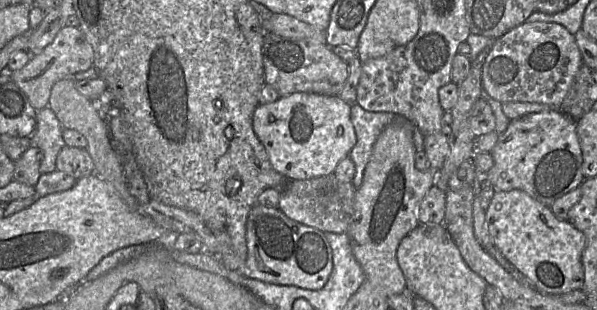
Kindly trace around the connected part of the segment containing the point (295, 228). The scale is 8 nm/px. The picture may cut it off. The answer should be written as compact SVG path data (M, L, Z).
M260 203L250 209L246 220L246 246L243 275L264 283L320 290L333 269L332 250L322 231L288 218L278 208Z

